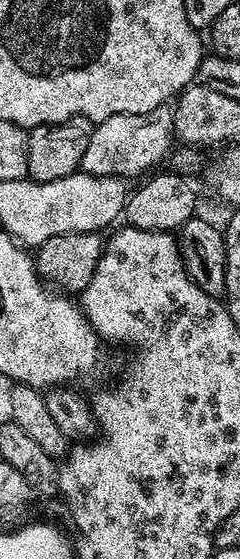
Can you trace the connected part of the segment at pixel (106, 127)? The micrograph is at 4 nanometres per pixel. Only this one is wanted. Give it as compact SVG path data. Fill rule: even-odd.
M170 105L153 108L153 112L109 116L109 120L98 123L91 131L83 157L82 173L134 179L134 174L142 175L153 168L150 166L161 161L163 157L163 161L168 157L174 132L175 116Z

